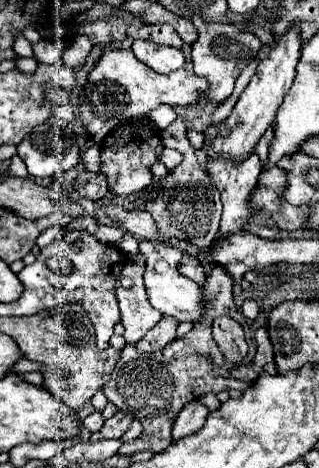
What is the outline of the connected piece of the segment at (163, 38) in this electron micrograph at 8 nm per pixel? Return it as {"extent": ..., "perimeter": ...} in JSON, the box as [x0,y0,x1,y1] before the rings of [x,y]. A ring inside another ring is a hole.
{"extent":[126,25,182,47],"perimeter":[[[144,25],[144,27],[137,28],[130,26],[126,35],[132,39],[143,39],[152,41],[156,45],[170,45],[170,47],[182,47],[182,39],[178,37],[178,33],[174,31],[172,25]]]}

